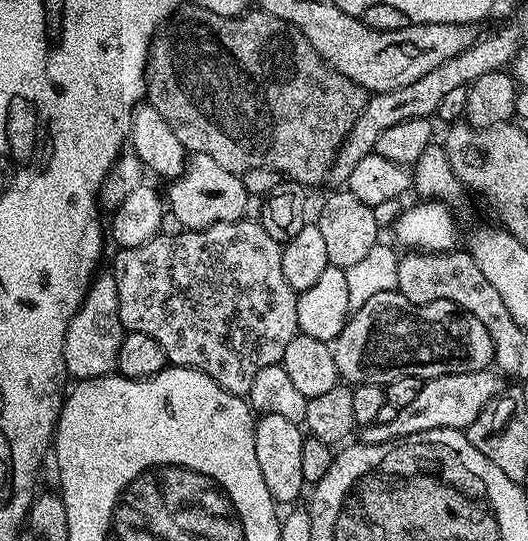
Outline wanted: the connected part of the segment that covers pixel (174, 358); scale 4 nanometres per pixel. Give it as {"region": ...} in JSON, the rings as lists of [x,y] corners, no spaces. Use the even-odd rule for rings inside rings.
{"region":[[[244,220],[241,222],[218,222],[204,230],[186,229],[179,236],[164,238],[157,236],[140,246],[134,246],[128,250],[120,249],[119,255],[115,258],[113,273],[117,280],[117,296],[119,297],[119,315],[123,321],[124,331],[145,332],[145,336],[153,336],[161,348],[165,348],[165,356],[172,366],[187,366],[190,370],[200,370],[205,376],[213,379],[222,390],[230,394],[240,396],[250,395],[253,388],[253,378],[261,368],[278,366],[285,356],[285,347],[293,336],[299,333],[297,324],[297,291],[289,288],[289,280],[285,280],[285,272],[281,272],[281,256],[283,246],[258,221]]]}

